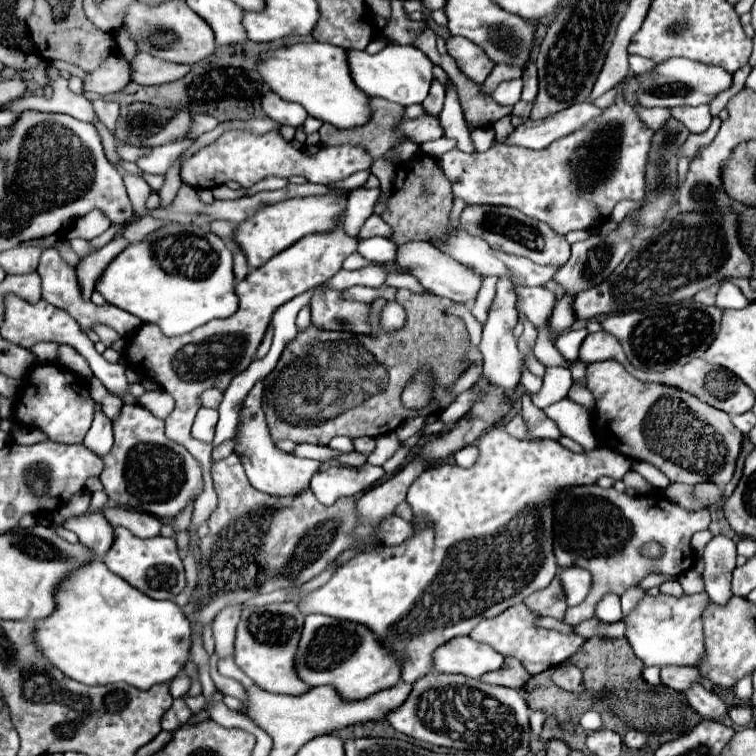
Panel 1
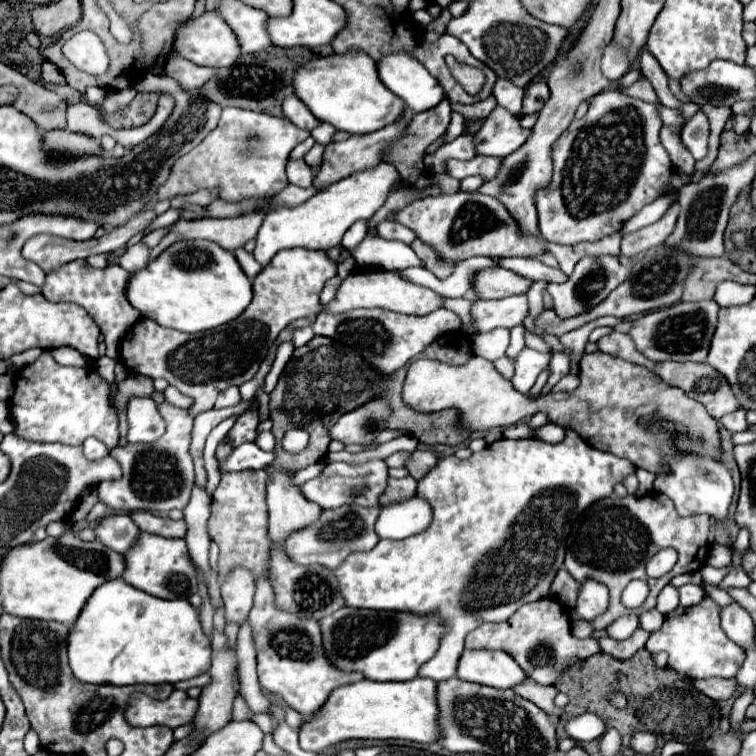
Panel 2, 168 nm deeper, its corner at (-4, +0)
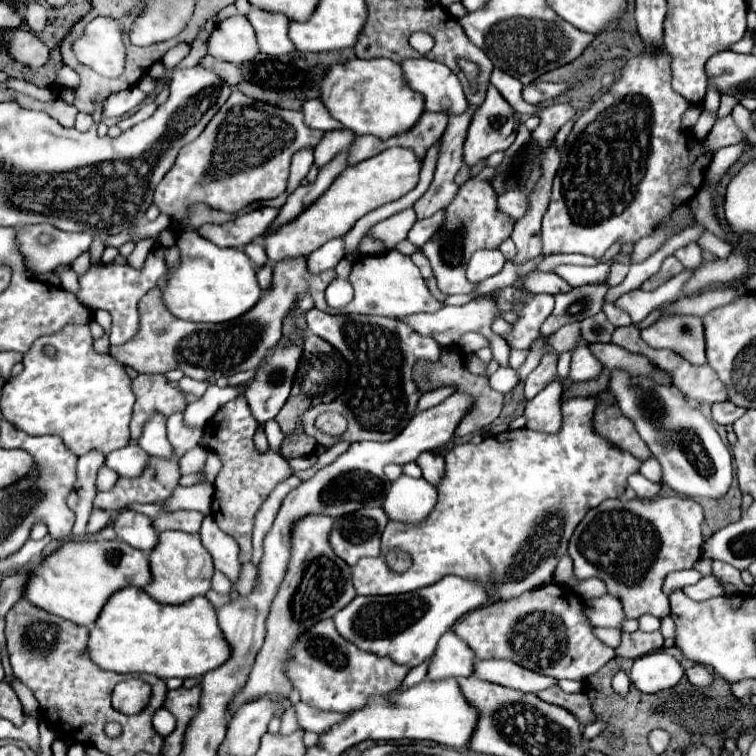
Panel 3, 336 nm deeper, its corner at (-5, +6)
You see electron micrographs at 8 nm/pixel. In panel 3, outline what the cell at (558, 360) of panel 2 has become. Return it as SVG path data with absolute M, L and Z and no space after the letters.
M554 381L546 389L542 389L532 401L528 401L524 409L526 427L542 433L560 431L562 425L560 397L562 397L562 385L560 381Z

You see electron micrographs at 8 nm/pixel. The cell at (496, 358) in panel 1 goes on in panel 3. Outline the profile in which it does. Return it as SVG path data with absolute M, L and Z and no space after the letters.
M500 367L494 375L490 375L490 387L496 389L496 391L500 391L500 393L506 393L506 391L514 389L516 383L518 383L518 375L510 367L506 367L506 369Z

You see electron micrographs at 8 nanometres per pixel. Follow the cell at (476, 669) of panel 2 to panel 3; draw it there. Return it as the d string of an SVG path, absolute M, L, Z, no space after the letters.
M488 659L488 661L476 661L474 675L478 679L490 681L490 683L500 683L504 687L524 691L524 693L534 693L538 695L540 691L558 685L556 679L544 677L536 671L524 669L508 659Z

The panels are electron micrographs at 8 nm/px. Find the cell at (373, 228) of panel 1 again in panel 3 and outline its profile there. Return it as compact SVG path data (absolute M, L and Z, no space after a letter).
M444 209L436 211L436 213L434 213L432 217L428 217L428 219L416 221L414 227L412 227L410 233L408 233L408 239L410 239L414 245L422 247L422 245L432 237L432 233L436 233L436 229L440 229L442 223L444 223Z

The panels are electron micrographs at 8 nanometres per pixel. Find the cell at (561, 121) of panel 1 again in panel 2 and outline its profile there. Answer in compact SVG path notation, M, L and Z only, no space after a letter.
M495 107L485 119L483 127L475 133L475 147L479 155L507 157L519 149L531 135L531 129L523 129L519 119L515 119L503 107Z

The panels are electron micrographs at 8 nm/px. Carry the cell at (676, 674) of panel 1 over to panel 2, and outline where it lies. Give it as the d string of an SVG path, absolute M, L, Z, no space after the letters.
M723 677L693 679L693 683L695 683L697 691L703 691L711 699L729 699L733 695L733 691L737 689L735 679L723 679Z

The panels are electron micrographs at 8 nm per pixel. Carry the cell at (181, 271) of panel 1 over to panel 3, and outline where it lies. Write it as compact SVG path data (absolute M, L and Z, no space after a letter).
M184 231L178 237L178 247L182 263L166 275L166 285L162 287L164 303L178 319L224 323L244 315L260 301L262 289L256 281L256 267L244 251L222 249L196 231Z

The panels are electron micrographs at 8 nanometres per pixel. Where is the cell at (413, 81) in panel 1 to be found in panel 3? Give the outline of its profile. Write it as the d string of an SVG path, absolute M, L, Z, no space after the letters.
M420 57L404 61L402 69L406 83L424 95L428 111L460 115L470 107L458 77L446 65Z

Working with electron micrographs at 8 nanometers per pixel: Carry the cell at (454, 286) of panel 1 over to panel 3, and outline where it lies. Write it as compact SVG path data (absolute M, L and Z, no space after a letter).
M532 271L526 277L520 279L520 283L524 287L536 287L536 289L528 289L532 293L568 293L568 289L572 289L562 277L556 277L554 273L540 273L540 271Z

